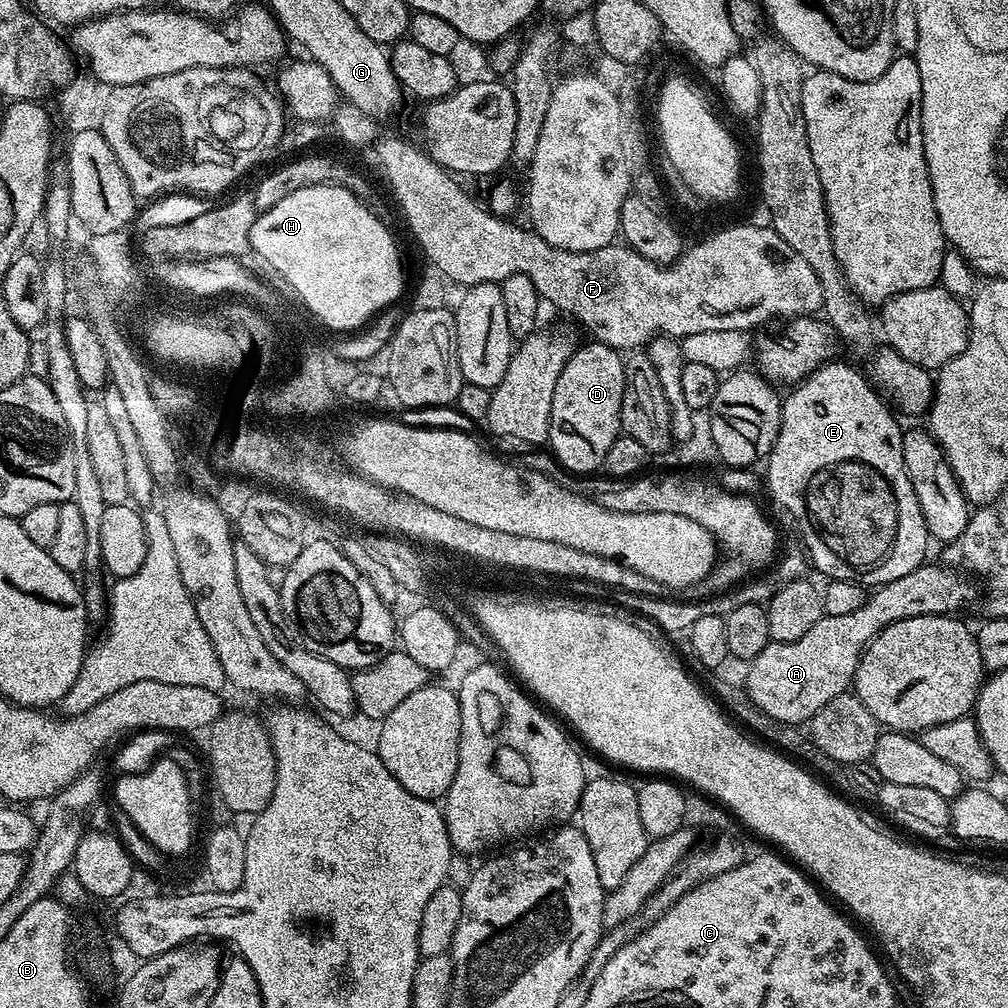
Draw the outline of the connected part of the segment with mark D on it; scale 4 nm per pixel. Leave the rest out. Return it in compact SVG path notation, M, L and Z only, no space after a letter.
M589 342L581 348L577 347L572 357L564 364L562 374L558 378L558 386L554 386L554 402L550 410L550 430L548 444L554 455L560 459L564 468L572 472L592 472L599 469L606 458L606 450L614 446L617 436L621 435L620 411L622 410L622 394L624 393L625 357L610 345Z

